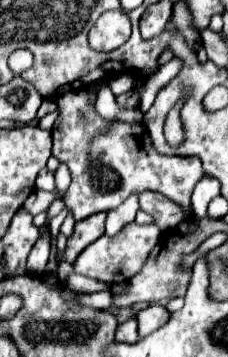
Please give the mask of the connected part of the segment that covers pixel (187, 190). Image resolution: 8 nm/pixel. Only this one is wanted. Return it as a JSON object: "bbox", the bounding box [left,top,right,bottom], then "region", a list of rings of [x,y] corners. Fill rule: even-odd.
{"bbox":[52,90,206,220],"region":[[[86,90],[66,92],[58,98],[60,116],[52,128],[52,154],[66,162],[72,172],[72,184],[64,196],[68,212],[74,214],[76,220],[84,220],[96,212],[110,212],[118,208],[130,194],[136,192],[160,192],[184,210],[184,220],[192,218],[192,190],[198,180],[206,174],[198,158],[182,158],[182,156],[160,156],[148,136],[144,124],[126,124],[114,122],[106,134],[98,140],[92,136],[106,126],[106,120],[94,112],[94,100],[88,104]],[[128,130],[142,130],[138,136]]]}

